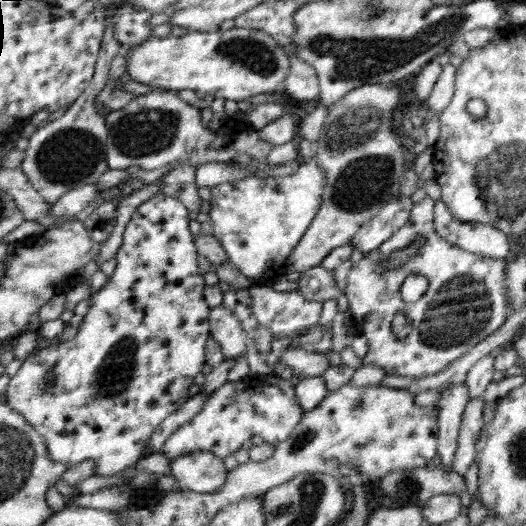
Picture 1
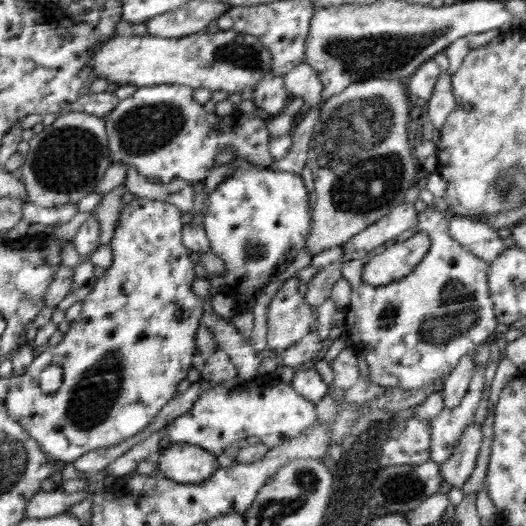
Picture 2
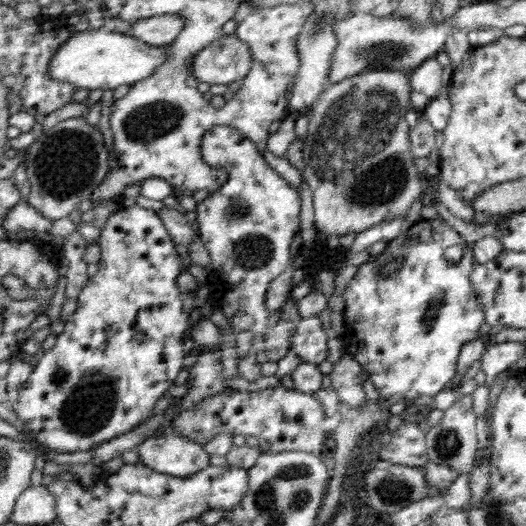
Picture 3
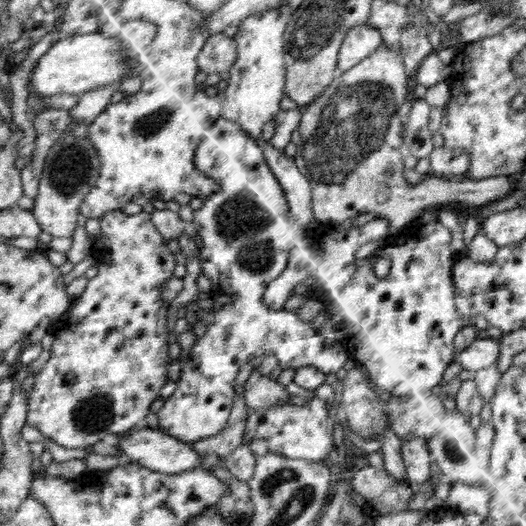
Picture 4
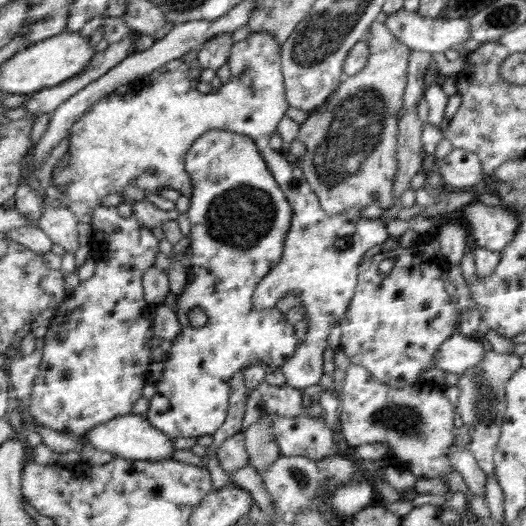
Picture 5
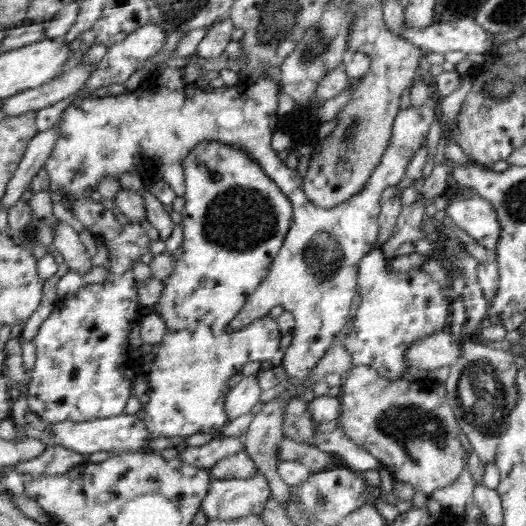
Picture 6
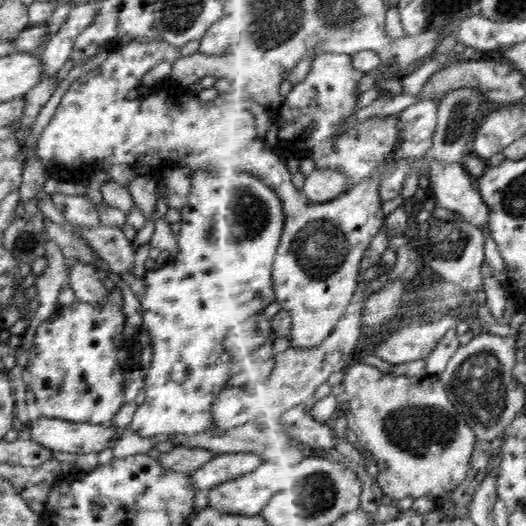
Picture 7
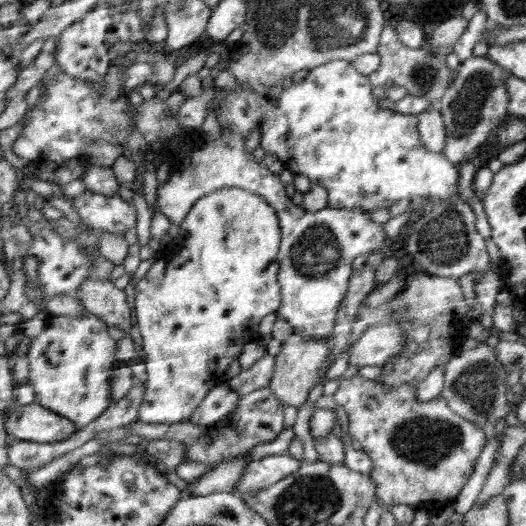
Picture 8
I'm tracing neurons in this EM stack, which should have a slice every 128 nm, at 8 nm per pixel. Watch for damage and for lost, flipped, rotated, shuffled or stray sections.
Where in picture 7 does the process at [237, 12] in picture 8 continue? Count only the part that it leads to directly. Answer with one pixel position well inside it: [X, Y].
[213, 43]

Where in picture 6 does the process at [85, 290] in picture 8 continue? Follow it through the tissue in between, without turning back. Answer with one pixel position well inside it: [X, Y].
[69, 243]

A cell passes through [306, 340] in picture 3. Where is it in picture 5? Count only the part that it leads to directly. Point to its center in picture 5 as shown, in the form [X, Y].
[239, 219]

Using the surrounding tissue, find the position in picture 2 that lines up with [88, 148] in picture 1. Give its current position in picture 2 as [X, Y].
[88, 148]

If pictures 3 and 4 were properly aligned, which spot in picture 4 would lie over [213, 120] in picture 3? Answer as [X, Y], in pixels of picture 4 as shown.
[209, 117]

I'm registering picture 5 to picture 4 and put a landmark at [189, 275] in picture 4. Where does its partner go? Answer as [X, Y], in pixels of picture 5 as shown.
[186, 271]

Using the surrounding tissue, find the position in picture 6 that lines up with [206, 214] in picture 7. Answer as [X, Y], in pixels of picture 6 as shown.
[204, 209]

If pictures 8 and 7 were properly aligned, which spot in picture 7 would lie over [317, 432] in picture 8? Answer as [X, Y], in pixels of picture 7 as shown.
[316, 427]

